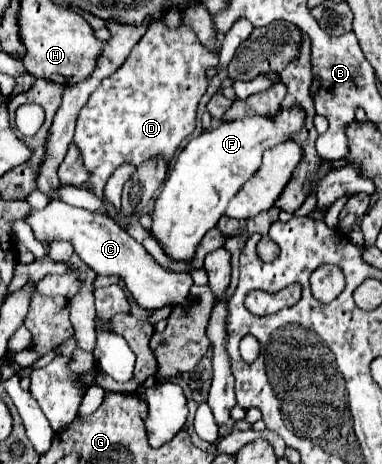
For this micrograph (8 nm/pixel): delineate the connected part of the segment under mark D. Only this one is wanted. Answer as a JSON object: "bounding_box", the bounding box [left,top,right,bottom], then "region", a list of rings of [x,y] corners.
{"bounding_box":[74,20,218,198],"region":[[[164,20],[152,22],[152,26],[146,30],[140,42],[132,48],[124,64],[112,76],[108,76],[100,84],[100,88],[92,92],[88,104],[78,114],[74,142],[82,152],[84,166],[90,170],[88,184],[92,186],[94,194],[104,198],[102,194],[104,184],[120,164],[126,164],[126,162],[140,164],[146,158],[152,158],[158,154],[164,154],[168,160],[172,160],[180,142],[194,132],[196,108],[208,86],[206,70],[216,64],[218,64],[218,52],[204,48],[196,32],[184,22],[178,28],[166,26]]]}

